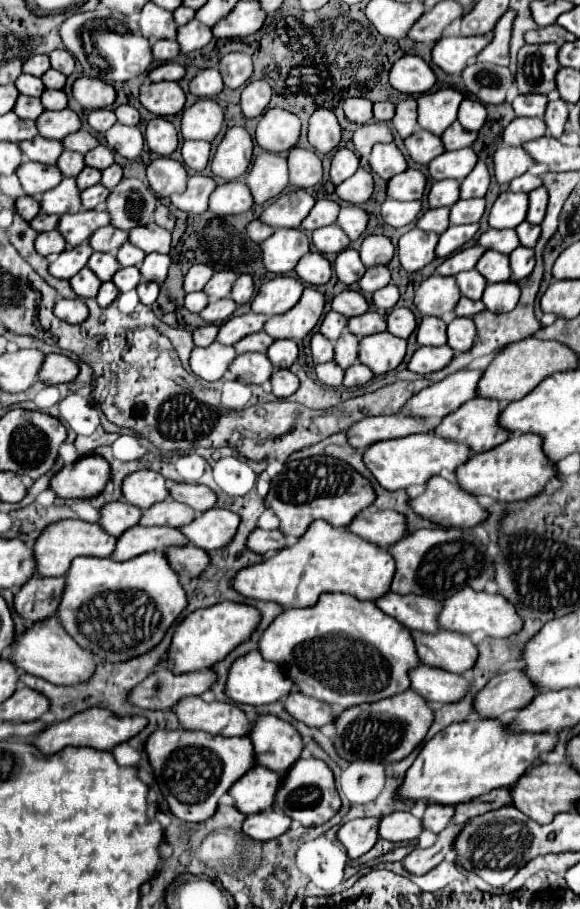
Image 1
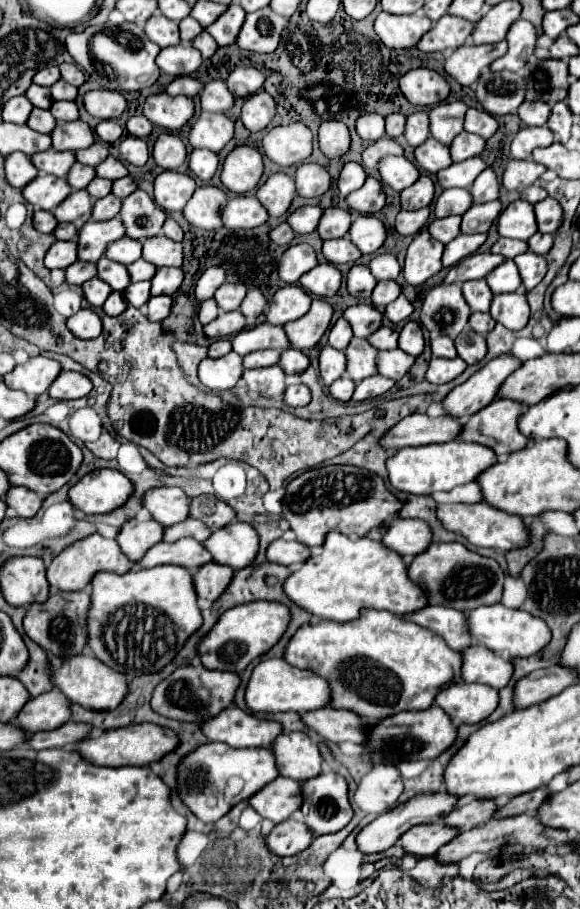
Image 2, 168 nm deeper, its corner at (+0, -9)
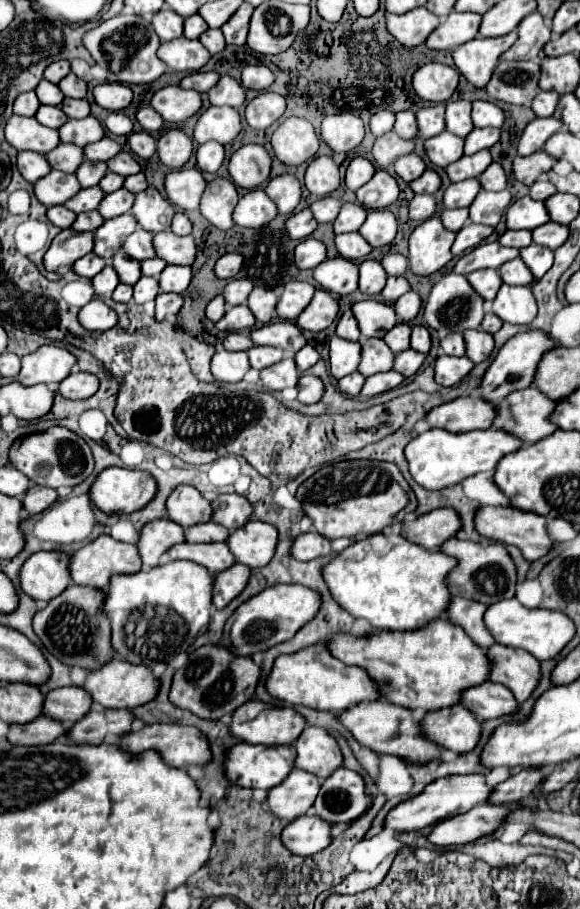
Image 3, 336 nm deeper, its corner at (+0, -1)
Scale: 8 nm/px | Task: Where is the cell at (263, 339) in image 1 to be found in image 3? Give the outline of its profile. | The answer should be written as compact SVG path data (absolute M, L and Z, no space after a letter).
M251 347L247 351L247 355L249 355L249 361L251 361L253 369L269 367L275 361L281 361L285 357L283 349L275 349L275 347Z

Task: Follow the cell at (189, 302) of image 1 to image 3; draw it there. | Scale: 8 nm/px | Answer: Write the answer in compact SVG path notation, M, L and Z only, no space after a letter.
M217 295L215 299L211 299L211 301L207 303L207 309L205 309L207 319L211 319L213 323L215 323L215 321L219 321L219 319L223 317L223 313L225 313L223 305L225 305L225 299L223 299L221 295Z

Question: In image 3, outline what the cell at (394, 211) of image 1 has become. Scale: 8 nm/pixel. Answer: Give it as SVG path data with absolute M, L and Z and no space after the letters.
M415 195L409 203L409 219L411 221L425 221L435 211L435 197L433 195Z

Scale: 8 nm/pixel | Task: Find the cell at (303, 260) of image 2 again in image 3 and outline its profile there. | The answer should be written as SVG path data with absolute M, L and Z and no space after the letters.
M307 237L295 247L295 265L297 265L297 269L313 269L323 259L325 259L325 245L317 239Z

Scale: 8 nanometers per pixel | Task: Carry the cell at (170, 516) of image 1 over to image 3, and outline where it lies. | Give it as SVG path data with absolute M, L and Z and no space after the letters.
M207 521L207 523L201 523L201 525L191 525L185 529L185 539L187 541L225 541L229 537L229 531L215 523L215 521Z

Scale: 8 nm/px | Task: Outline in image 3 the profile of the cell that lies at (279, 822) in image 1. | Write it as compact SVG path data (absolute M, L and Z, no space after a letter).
M301 815L283 827L281 841L293 855L313 855L331 843L329 823L317 815Z

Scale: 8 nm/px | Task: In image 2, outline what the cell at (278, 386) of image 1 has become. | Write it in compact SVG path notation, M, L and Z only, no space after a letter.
M291 385L285 391L285 403L289 407L305 407L311 403L311 391L307 385Z

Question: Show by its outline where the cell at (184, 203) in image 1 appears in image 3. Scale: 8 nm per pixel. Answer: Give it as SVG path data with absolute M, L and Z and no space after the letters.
M219 177L207 183L199 203L199 211L211 225L215 225L221 231L227 231L233 225L231 213L237 205L237 199L239 195L235 191L233 181Z

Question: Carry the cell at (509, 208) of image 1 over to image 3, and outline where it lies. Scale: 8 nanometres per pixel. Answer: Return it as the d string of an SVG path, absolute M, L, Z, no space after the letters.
M529 195L517 199L507 209L507 229L527 229L533 231L535 227L549 221L547 209L541 201L531 199Z

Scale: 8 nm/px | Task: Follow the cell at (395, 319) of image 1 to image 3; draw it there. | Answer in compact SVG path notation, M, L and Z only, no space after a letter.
M413 325L411 347L417 349L419 353L429 353L429 349L431 349L431 337L429 337L427 327L423 327L423 325Z

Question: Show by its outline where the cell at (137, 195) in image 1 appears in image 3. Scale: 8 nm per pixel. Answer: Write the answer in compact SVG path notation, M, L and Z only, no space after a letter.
M151 185L143 193L135 195L135 203L131 209L131 215L137 219L137 223L153 235L169 227L173 213L175 211L171 203L165 201L165 197Z

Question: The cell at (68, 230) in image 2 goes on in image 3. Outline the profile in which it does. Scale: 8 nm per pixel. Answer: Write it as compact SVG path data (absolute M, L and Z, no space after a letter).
M89 211L89 213L79 213L77 219L73 221L71 229L75 229L75 231L95 231L101 223L103 223L103 217L97 211Z

